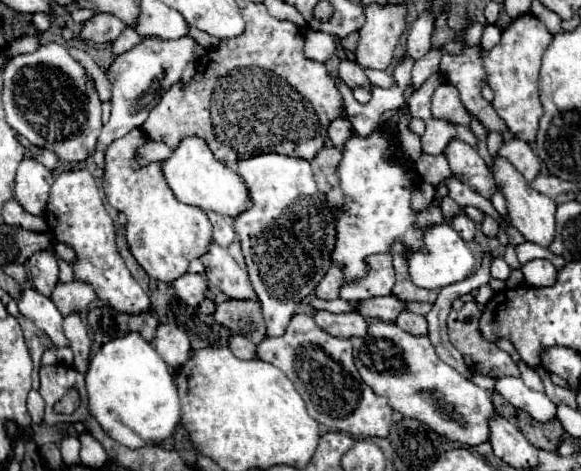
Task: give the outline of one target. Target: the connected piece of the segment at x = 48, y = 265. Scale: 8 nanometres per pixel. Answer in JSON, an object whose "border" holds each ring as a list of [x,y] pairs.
{"border":[[[51,251],[35,253],[33,257],[29,257],[29,261],[25,261],[25,271],[33,287],[49,297],[59,279],[59,265],[55,255]]]}

